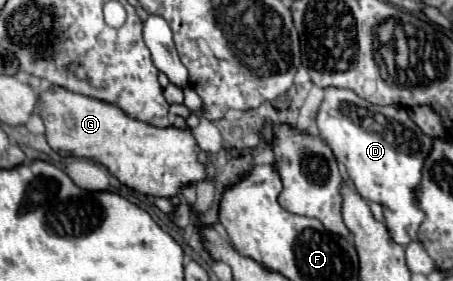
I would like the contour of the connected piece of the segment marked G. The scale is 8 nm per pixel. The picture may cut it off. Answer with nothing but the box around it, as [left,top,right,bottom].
[40,88,208,198]

